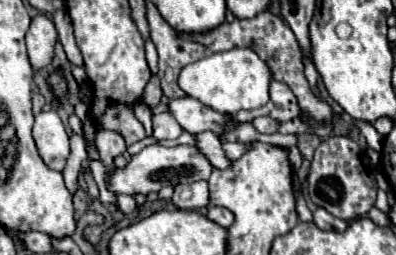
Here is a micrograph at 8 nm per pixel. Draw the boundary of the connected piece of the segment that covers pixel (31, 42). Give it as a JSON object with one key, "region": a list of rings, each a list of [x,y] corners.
{"region":[[[36,16],[28,28],[26,34],[26,46],[28,46],[28,58],[34,70],[46,68],[54,58],[54,46],[58,40],[58,32],[46,16]]]}

